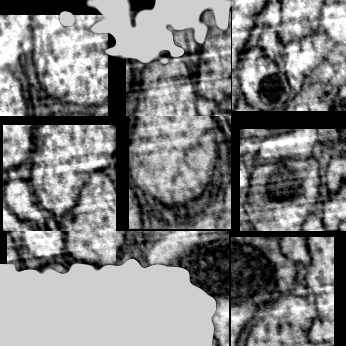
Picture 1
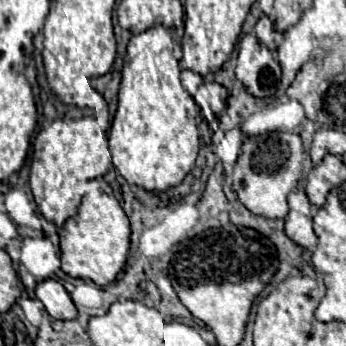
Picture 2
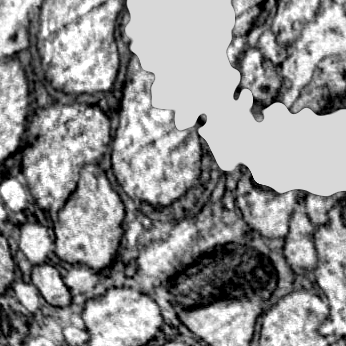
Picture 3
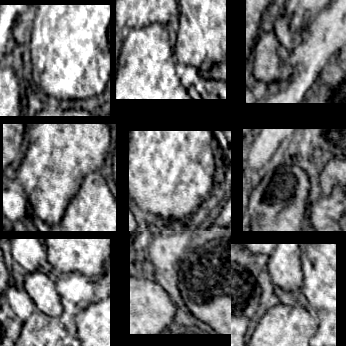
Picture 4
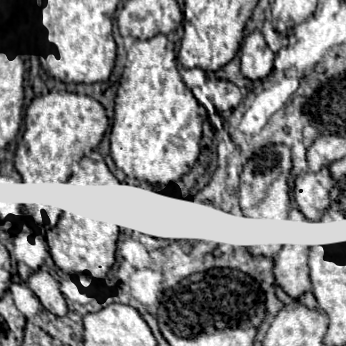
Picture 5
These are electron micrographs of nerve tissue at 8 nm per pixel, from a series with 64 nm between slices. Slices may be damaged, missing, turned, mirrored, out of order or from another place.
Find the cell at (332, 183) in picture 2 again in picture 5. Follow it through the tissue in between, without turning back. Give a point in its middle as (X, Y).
(312, 191)

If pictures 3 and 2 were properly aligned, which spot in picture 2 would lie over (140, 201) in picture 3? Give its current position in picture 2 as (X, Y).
(136, 186)

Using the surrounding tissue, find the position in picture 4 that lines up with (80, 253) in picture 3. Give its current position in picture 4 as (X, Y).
(74, 261)

